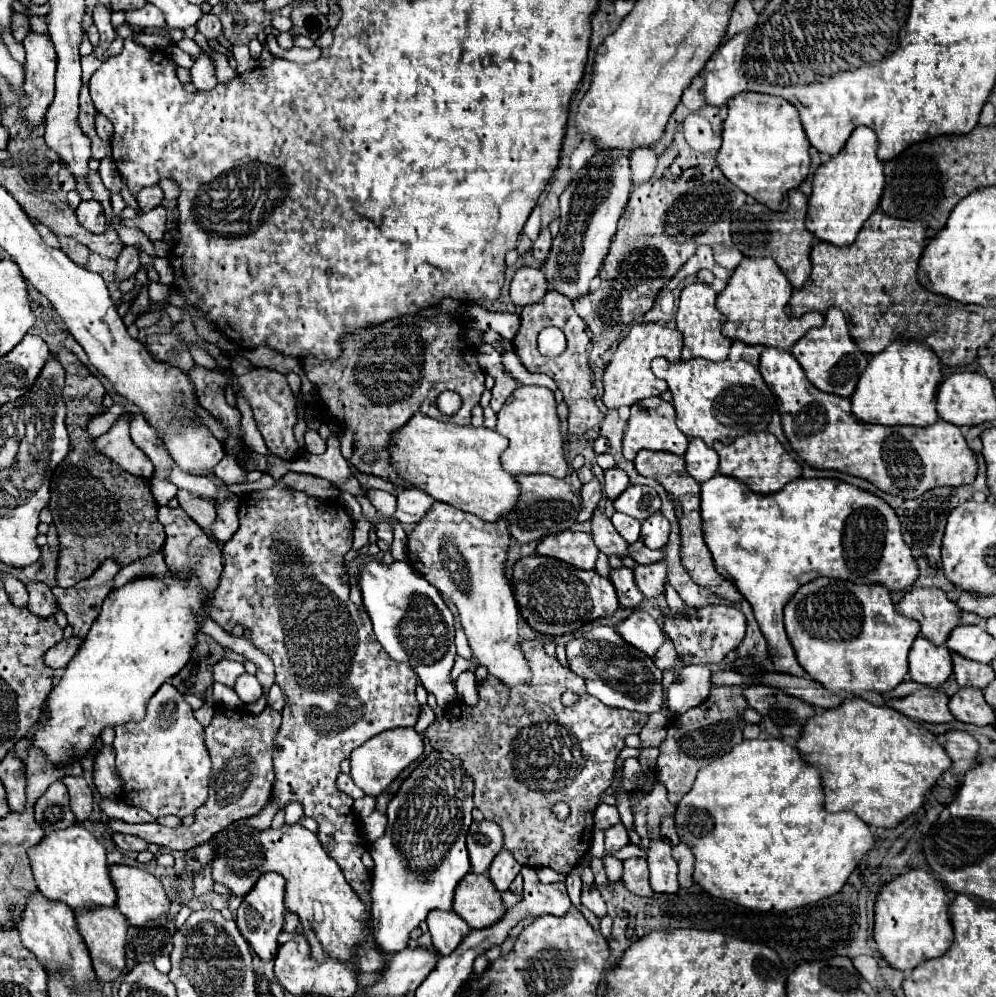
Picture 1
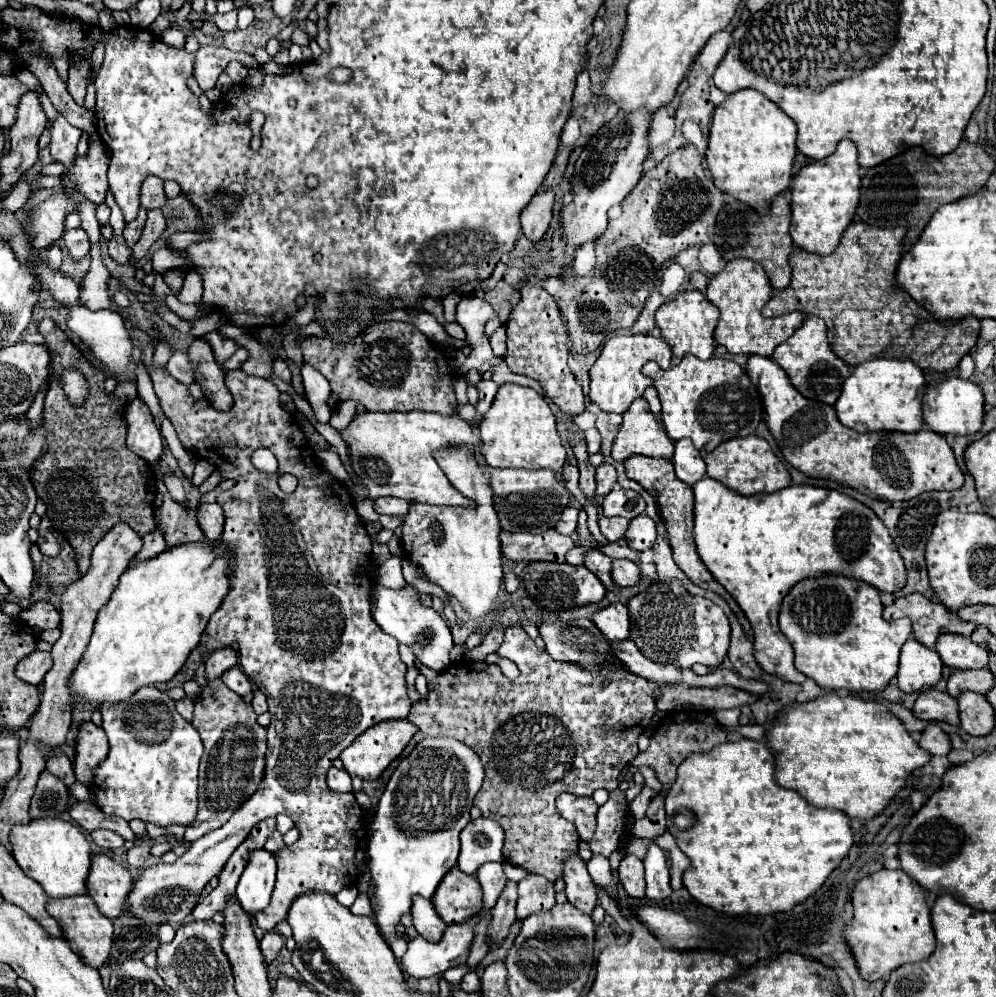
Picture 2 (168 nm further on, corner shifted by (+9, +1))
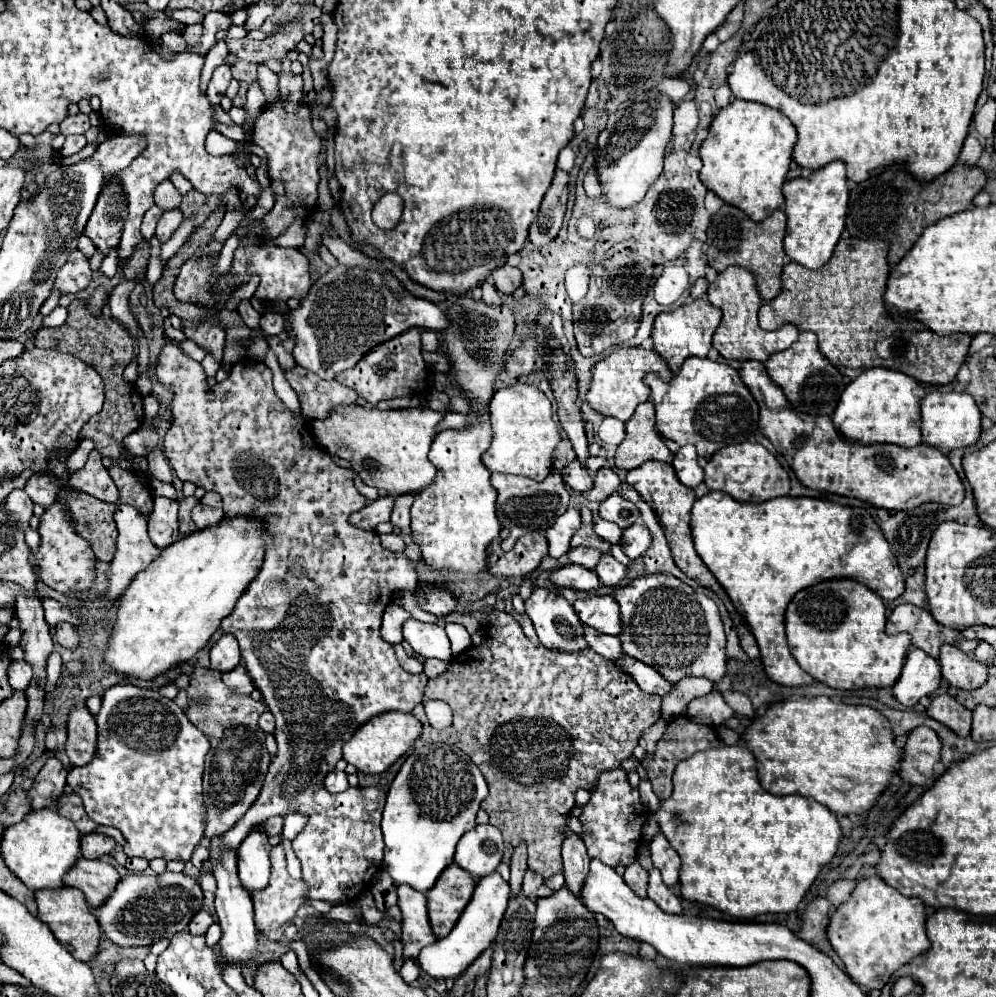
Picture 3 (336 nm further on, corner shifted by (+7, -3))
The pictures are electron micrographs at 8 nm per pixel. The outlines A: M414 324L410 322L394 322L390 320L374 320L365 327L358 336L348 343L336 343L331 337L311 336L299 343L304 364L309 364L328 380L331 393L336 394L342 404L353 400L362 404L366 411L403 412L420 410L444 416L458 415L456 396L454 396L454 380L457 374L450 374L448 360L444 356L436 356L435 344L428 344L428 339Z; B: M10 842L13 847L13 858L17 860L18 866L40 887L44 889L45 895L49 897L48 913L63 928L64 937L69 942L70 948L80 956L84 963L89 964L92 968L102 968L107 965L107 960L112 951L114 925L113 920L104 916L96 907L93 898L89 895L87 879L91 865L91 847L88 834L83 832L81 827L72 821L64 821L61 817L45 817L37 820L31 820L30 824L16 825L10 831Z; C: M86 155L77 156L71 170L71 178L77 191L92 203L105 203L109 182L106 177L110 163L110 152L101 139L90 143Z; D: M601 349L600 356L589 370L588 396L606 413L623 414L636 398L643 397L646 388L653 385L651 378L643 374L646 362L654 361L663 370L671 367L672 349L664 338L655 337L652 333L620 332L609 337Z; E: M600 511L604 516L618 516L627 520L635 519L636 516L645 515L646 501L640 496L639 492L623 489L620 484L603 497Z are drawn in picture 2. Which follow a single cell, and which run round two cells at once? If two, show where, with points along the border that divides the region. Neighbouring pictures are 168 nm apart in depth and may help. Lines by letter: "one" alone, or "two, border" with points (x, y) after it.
A: one
B: two, border (88, 895), (83, 893), (69, 895), (65, 898), (49, 899)
C: one
D: one
E: one

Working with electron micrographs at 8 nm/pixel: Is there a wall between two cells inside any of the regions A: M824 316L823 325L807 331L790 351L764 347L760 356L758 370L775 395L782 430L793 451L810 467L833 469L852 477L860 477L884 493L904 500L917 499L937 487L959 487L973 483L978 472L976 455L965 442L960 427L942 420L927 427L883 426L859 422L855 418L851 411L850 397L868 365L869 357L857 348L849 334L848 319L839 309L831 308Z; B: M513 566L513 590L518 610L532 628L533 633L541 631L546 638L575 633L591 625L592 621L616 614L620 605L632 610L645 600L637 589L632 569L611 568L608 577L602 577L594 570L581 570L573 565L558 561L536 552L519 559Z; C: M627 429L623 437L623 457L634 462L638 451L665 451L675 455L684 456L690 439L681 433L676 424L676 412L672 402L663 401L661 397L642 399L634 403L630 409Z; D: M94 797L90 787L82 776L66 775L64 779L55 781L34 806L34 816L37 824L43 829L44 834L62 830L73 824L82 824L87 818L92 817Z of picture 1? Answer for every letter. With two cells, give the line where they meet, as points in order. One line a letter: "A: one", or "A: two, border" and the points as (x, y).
A: two, border (790, 351), (790, 354), (802, 368), (805, 377), (812, 384), (821, 391), (849, 398)
B: two, border (607, 578), (610, 580), (620, 604)
C: one
D: two, border (62, 779), (64, 787), (68, 792), (69, 806), (77, 822)

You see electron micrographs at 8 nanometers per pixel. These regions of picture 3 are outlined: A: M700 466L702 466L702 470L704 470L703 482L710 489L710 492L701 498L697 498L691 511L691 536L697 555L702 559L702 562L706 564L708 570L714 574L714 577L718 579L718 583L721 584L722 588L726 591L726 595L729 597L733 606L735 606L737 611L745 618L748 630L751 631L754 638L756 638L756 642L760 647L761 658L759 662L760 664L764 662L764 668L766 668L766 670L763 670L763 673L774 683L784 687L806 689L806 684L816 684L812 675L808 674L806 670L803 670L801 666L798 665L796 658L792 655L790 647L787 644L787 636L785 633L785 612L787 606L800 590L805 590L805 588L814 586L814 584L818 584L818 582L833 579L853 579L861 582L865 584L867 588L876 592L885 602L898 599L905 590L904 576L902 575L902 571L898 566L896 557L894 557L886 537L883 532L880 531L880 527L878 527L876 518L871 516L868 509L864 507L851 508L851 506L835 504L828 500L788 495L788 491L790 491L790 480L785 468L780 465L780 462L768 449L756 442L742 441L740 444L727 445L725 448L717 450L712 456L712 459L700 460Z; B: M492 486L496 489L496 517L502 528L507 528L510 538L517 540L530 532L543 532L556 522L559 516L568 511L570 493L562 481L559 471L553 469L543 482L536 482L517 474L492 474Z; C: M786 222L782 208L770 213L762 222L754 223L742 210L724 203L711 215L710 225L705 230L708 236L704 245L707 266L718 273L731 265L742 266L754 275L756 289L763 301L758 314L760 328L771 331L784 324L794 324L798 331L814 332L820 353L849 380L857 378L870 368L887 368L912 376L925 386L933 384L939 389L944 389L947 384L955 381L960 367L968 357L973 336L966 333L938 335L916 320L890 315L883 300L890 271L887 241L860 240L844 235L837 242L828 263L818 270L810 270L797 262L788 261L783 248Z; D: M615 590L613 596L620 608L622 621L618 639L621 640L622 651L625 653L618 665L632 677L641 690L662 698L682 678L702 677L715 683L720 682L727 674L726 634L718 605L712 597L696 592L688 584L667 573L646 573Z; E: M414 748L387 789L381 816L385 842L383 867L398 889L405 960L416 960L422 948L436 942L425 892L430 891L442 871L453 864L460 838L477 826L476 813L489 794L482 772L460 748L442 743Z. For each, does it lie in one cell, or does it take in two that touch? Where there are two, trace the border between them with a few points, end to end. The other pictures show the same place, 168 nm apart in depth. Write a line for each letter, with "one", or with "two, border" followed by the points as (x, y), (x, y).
A: two, border (710, 491), (723, 491), (738, 501), (745, 502), (760, 502), (787, 495)
B: one
C: two, border (788, 261), (781, 269), (778, 293), (771, 299), (763, 301)
D: two, border (625, 655), (627, 654), (643, 661), (674, 683)
E: two, border (397, 885), (399, 883), (408, 883), (415, 890), (424, 893)

